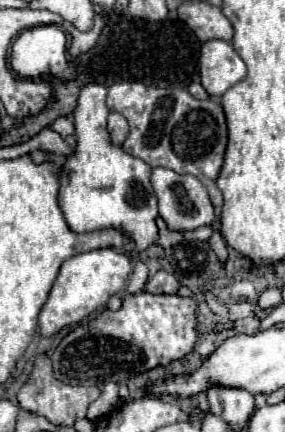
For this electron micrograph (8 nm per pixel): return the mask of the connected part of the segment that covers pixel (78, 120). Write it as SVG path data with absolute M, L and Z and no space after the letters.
M88 84L82 88L78 108L74 112L76 150L66 158L60 172L58 204L72 232L84 234L92 230L116 228L134 240L135 252L141 253L158 240L158 204L150 184L150 166L142 158L126 154L122 146L110 142L106 130L106 88Z

